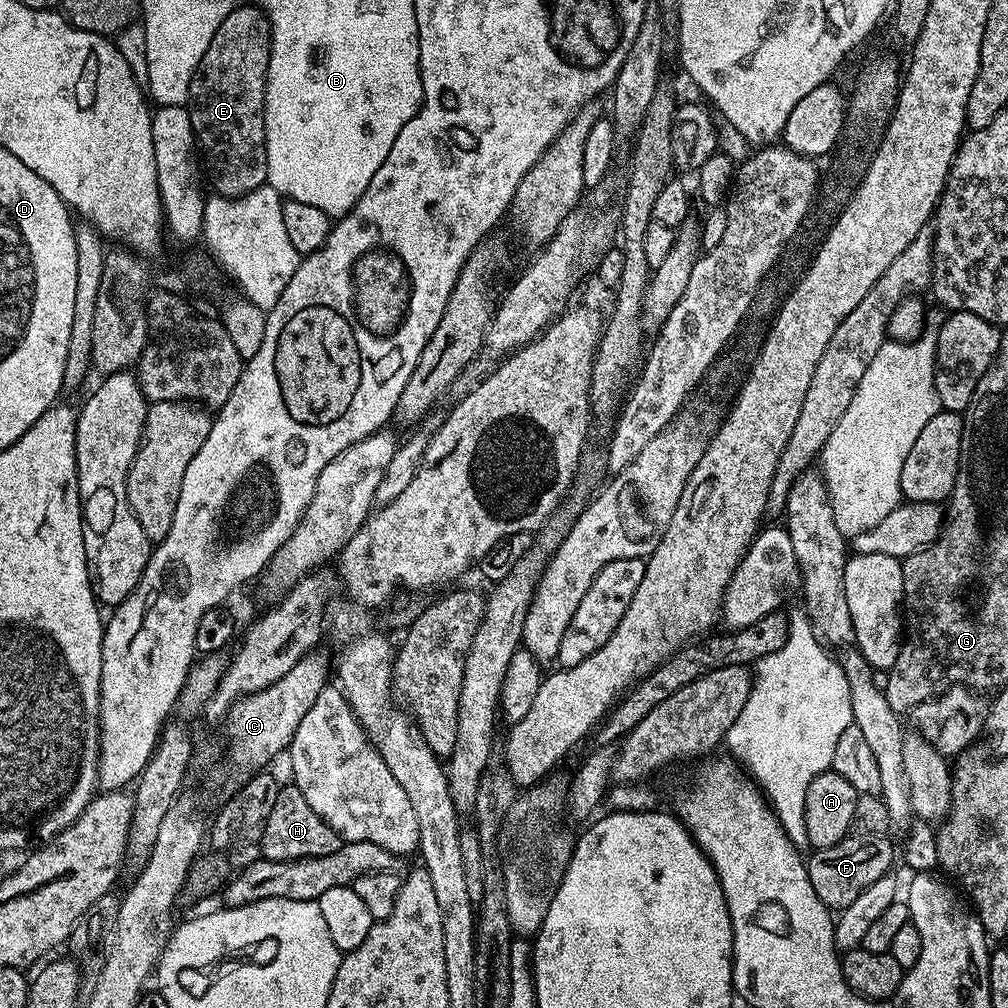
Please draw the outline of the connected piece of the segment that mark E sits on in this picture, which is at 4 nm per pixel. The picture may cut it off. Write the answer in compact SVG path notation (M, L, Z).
M251 3L233 7L230 14L218 26L218 30L210 38L210 46L206 46L206 54L202 54L202 62L198 62L196 73L193 74L188 91L187 109L190 114L190 122L194 126L196 143L202 153L202 164L206 169L206 176L212 179L211 191L218 196L245 196L256 188L260 188L268 182L268 147L266 146L266 126L264 125L264 95L266 94L266 82L268 81L268 63L270 62L270 46L272 45L272 27L268 21L268 15Z

